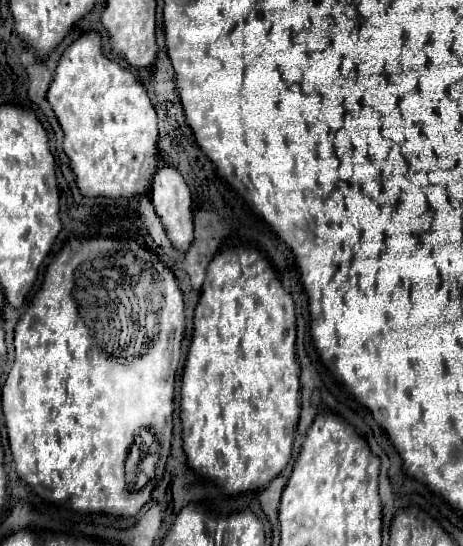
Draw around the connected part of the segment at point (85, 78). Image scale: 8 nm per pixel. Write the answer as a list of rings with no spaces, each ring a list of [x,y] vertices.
[[[97,31],[83,33],[65,49],[47,101],[65,133],[63,149],[83,195],[131,197],[147,193],[159,163],[155,109],[137,77],[103,53]]]

